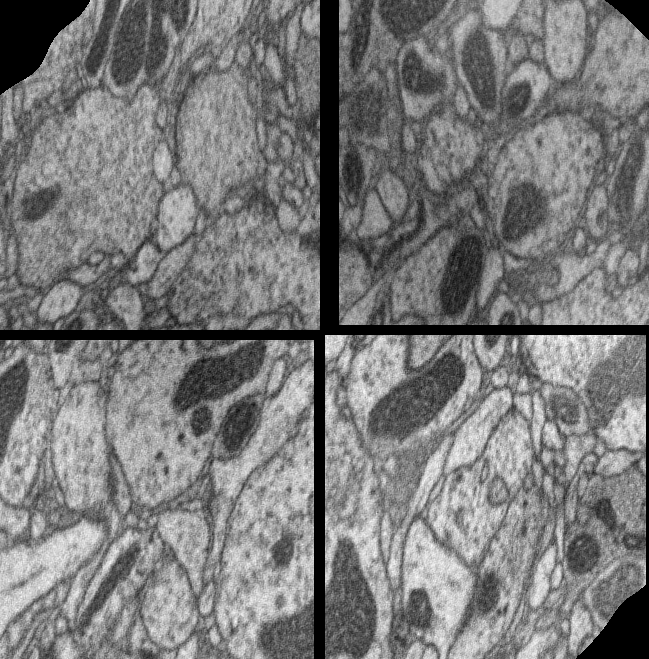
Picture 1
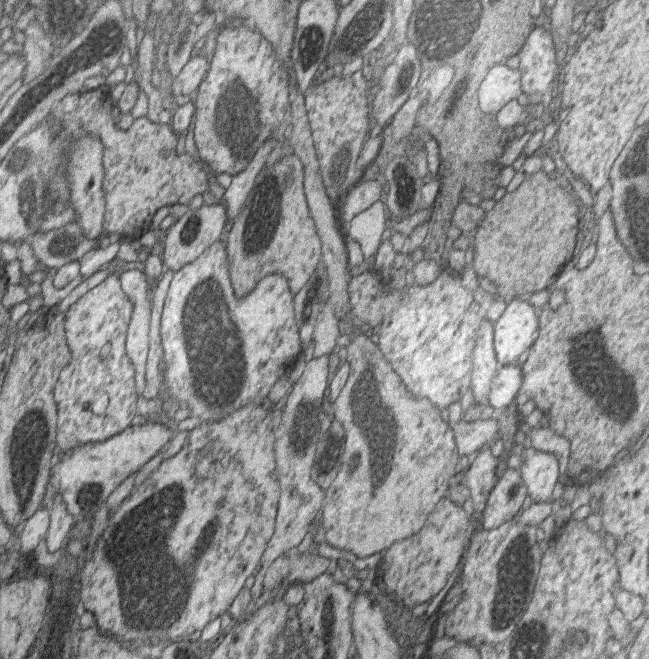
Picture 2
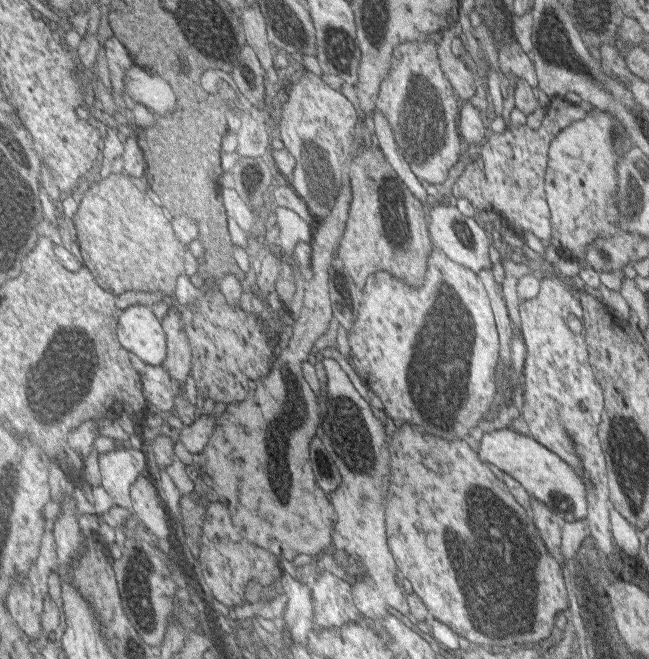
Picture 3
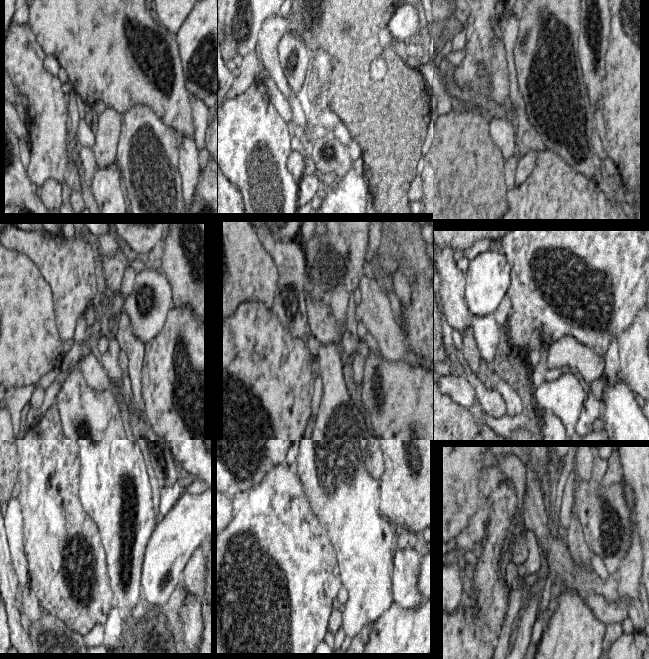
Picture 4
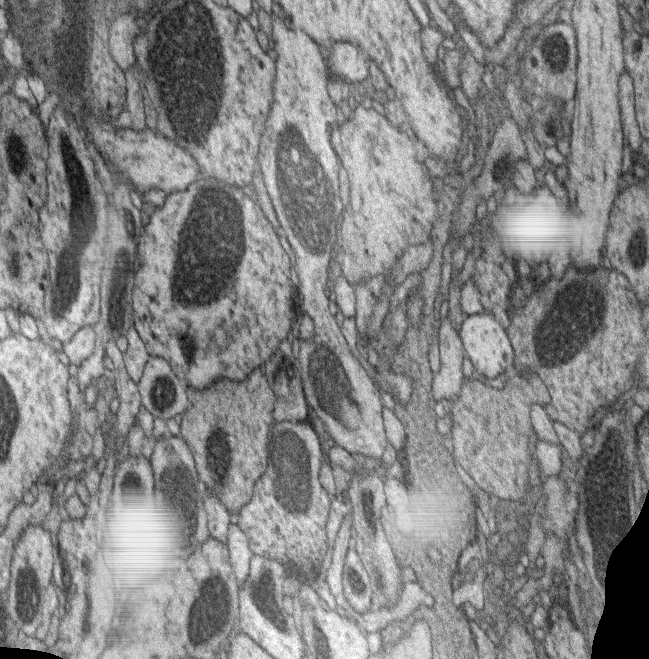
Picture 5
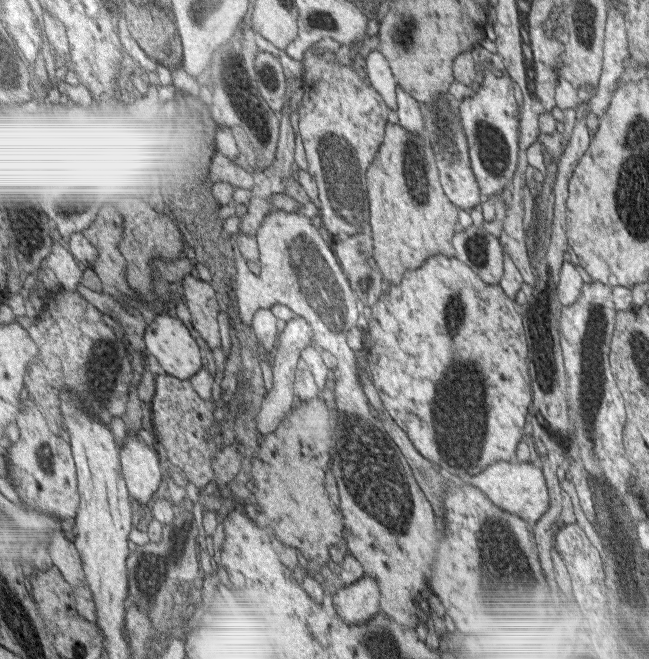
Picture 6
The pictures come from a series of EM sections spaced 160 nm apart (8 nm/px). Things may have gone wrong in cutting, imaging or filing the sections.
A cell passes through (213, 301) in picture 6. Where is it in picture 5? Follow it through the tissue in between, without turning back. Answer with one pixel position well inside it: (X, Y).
(446, 382)

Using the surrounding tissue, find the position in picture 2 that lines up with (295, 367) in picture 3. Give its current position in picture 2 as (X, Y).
(353, 367)

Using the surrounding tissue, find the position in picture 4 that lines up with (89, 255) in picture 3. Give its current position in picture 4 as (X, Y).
(503, 169)

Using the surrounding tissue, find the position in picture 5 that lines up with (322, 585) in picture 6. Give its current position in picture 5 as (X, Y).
(359, 85)

